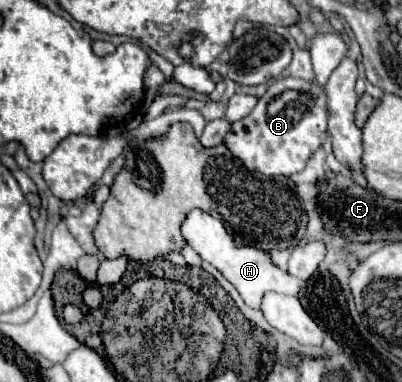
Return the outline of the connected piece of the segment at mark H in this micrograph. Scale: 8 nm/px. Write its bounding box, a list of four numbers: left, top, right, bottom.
[182,210,300,308]

